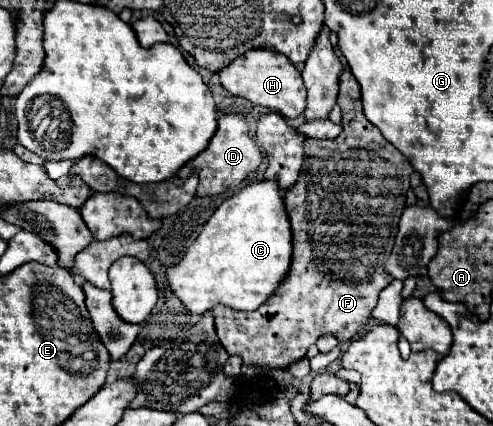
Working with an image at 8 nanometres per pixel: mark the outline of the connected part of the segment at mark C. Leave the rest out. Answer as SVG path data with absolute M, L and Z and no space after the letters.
M257 181L243 187L239 193L223 201L215 213L203 225L203 231L193 241L193 245L185 251L179 263L167 267L165 281L167 287L181 299L187 311L195 315L203 315L215 305L227 305L239 311L255 311L267 297L279 287L283 277L289 271L291 261L291 227L283 205L283 193L277 187L277 181Z

